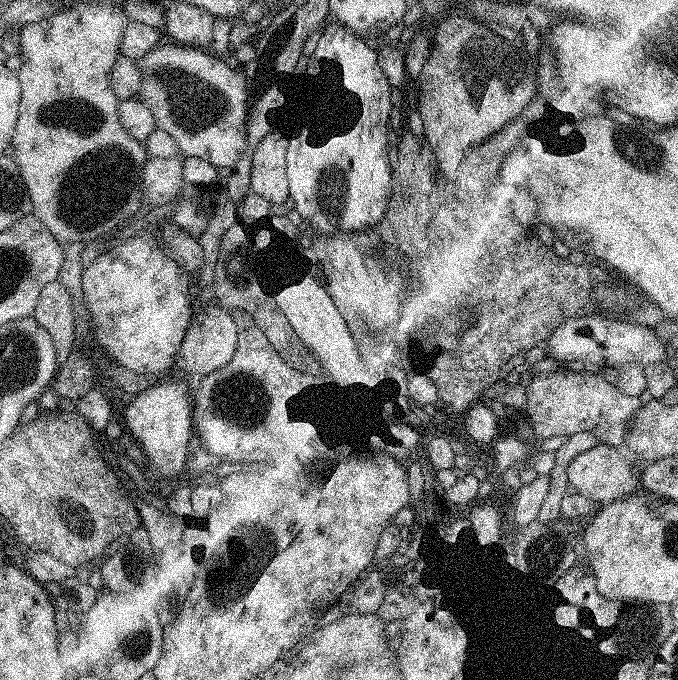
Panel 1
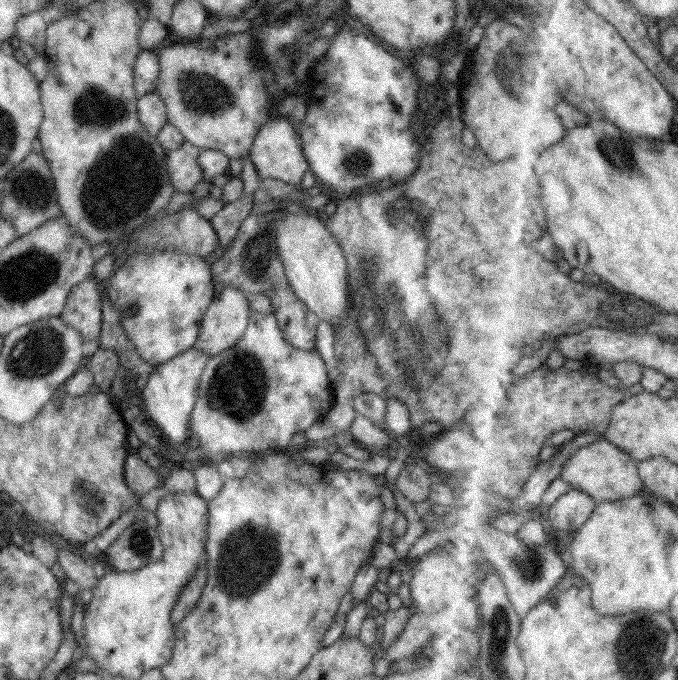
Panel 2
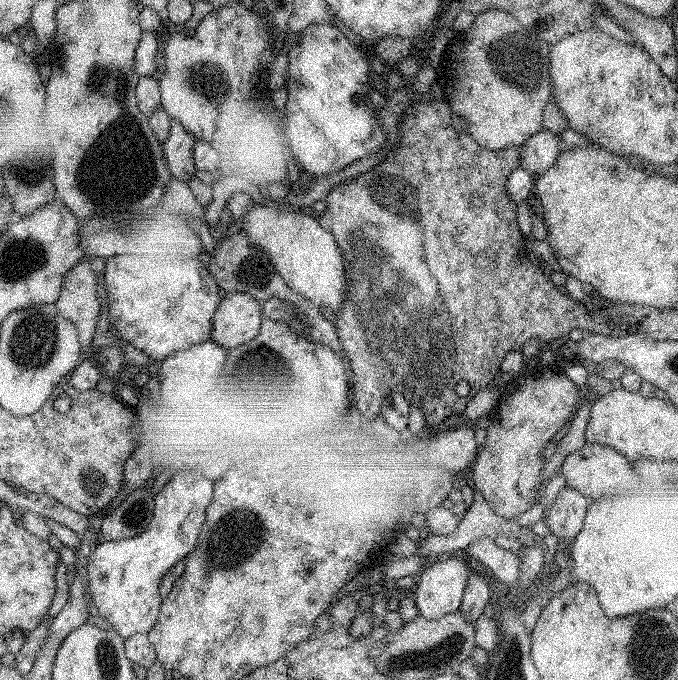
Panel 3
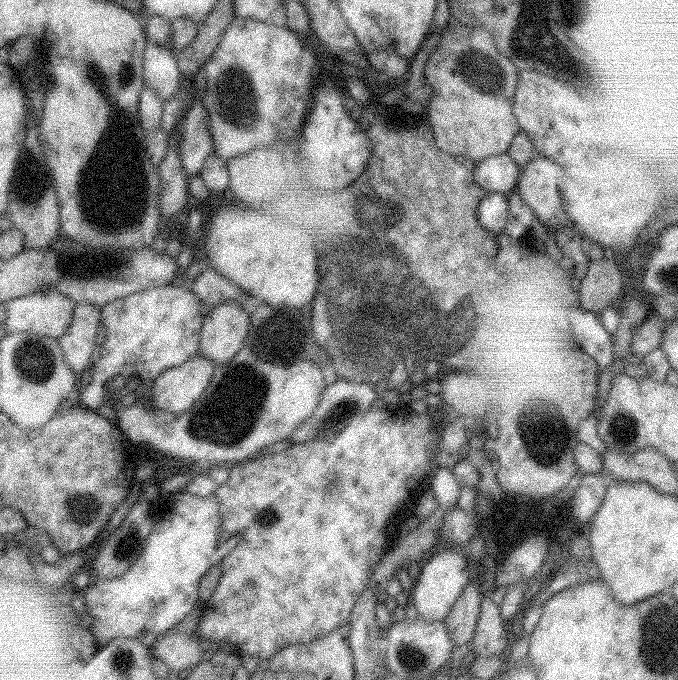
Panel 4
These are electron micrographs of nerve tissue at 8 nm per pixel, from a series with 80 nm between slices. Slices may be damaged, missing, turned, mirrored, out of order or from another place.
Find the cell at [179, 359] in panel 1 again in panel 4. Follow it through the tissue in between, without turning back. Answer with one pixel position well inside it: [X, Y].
[225, 328]

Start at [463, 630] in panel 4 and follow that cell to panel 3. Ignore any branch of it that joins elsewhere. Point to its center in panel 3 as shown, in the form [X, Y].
[473, 607]

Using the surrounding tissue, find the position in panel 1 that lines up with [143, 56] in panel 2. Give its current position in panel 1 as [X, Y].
[134, 63]

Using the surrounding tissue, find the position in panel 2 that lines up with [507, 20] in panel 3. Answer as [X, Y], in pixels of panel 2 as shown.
[508, 27]

